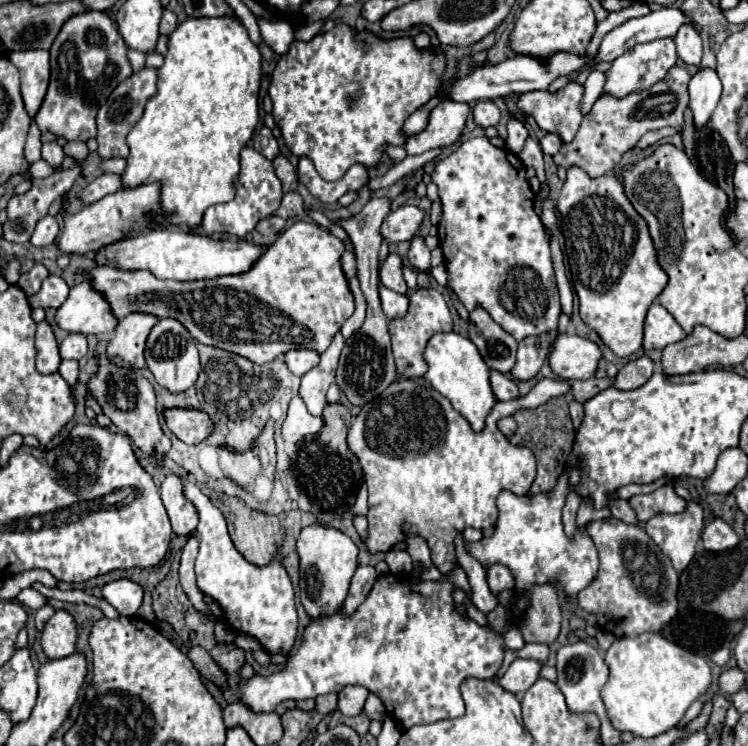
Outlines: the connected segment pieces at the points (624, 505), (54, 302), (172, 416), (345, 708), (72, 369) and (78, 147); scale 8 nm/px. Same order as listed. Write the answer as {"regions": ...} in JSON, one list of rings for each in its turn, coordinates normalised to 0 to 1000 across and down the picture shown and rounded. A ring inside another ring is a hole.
{"regions":[[[[818,669],[816,674],[816,682],[818,682],[818,690],[834,701],[842,701],[842,704],[850,704],[853,696],[850,696],[850,688],[848,682],[842,680],[840,672],[832,672],[832,669]]],[[[64,369],[56,377],[53,390],[37,398],[37,406],[40,406],[43,414],[48,414],[48,412],[56,412],[56,414],[72,412],[72,414],[78,414],[88,403],[88,398],[91,398],[88,377],[78,369]]],[[[222,548],[219,562],[227,578],[254,597],[273,591],[283,578],[281,559],[262,548]]],[[[463,918],[455,929],[452,929],[452,953],[457,958],[479,958],[487,950],[487,940],[492,934],[492,924],[481,921],[481,918]]],[[[83,484],[80,489],[80,503],[88,508],[88,513],[96,521],[96,532],[99,532],[99,516],[102,516],[102,505],[104,505],[104,484]]],[[[91,189],[91,192],[86,192],[86,205],[91,210],[96,210],[99,216],[104,216],[104,218],[118,210],[115,192],[110,192],[110,189]]]]}

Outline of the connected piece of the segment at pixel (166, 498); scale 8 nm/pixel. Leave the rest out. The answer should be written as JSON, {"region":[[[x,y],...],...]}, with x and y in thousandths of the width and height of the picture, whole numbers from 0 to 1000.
{"region":[[[225,637],[214,653],[219,680],[225,685],[230,712],[235,717],[254,717],[262,712],[265,688],[262,680],[246,666],[246,650],[238,637]]]}

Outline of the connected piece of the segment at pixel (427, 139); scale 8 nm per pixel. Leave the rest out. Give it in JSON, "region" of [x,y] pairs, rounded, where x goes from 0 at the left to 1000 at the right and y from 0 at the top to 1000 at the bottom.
{"region":[[[604,135],[588,138],[578,149],[572,170],[561,181],[548,184],[543,189],[543,194],[540,194],[543,205],[561,208],[561,205],[583,200],[583,197],[604,194],[612,186],[612,181],[618,178],[623,157],[626,157],[626,141],[604,138]]]}

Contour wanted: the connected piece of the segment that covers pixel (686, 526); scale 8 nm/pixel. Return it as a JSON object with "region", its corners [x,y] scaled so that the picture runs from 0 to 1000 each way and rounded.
{"region":[[[920,672],[920,682],[906,690],[877,690],[864,704],[864,714],[896,747],[901,763],[912,768],[928,747],[930,728],[941,706],[941,682]]]}

